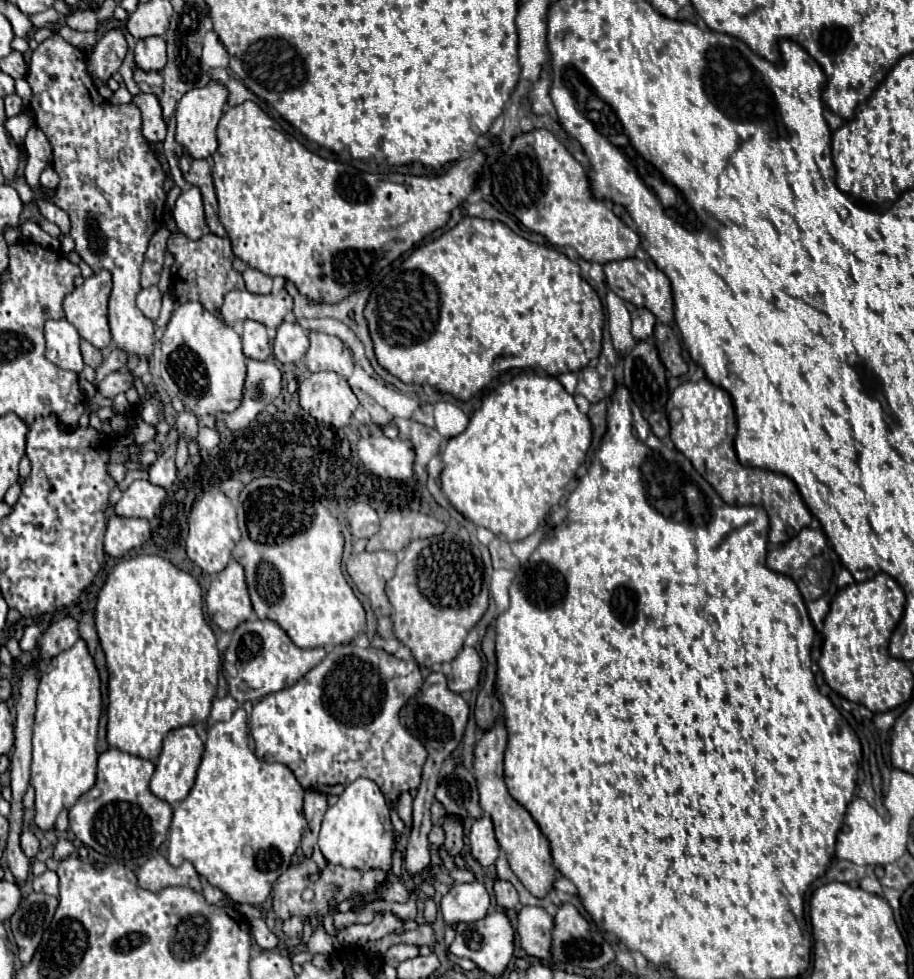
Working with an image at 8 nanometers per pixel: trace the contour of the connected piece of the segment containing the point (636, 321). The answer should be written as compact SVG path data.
M636 309L632 313L632 335L636 341L646 341L656 325L656 317L648 309Z

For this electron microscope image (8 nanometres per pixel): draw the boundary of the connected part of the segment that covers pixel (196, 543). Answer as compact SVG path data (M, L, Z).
M218 486L206 489L197 503L193 504L192 513L188 517L188 539L186 539L186 553L188 557L206 573L216 575L228 565L232 547L240 541L240 530L236 525L236 509L228 497Z

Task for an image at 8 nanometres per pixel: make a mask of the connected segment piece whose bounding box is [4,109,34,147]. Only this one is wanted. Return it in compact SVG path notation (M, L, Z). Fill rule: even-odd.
M22 109L20 115L8 117L8 119L4 121L4 127L8 129L8 133L12 135L12 139L14 139L14 143L16 143L18 147L24 145L24 137L26 137L26 133L28 133L28 129L30 129L32 125L34 125L34 121L32 121L32 117L28 115L28 109Z

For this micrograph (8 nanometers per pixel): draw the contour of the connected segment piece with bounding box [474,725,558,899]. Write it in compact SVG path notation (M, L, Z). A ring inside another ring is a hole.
M498 725L490 731L486 731L480 739L480 743L474 747L474 775L480 791L480 807L492 817L494 831L496 831L496 841L500 849L504 849L508 857L510 869L516 873L516 877L522 881L522 885L538 899L544 899L552 889L554 889L554 879L558 877L558 871L552 863L552 853L550 853L550 843L546 835L540 831L532 815L512 799L512 795L506 789L504 783L504 771L502 771L502 761L504 761L504 751L506 751L506 729L504 725Z

